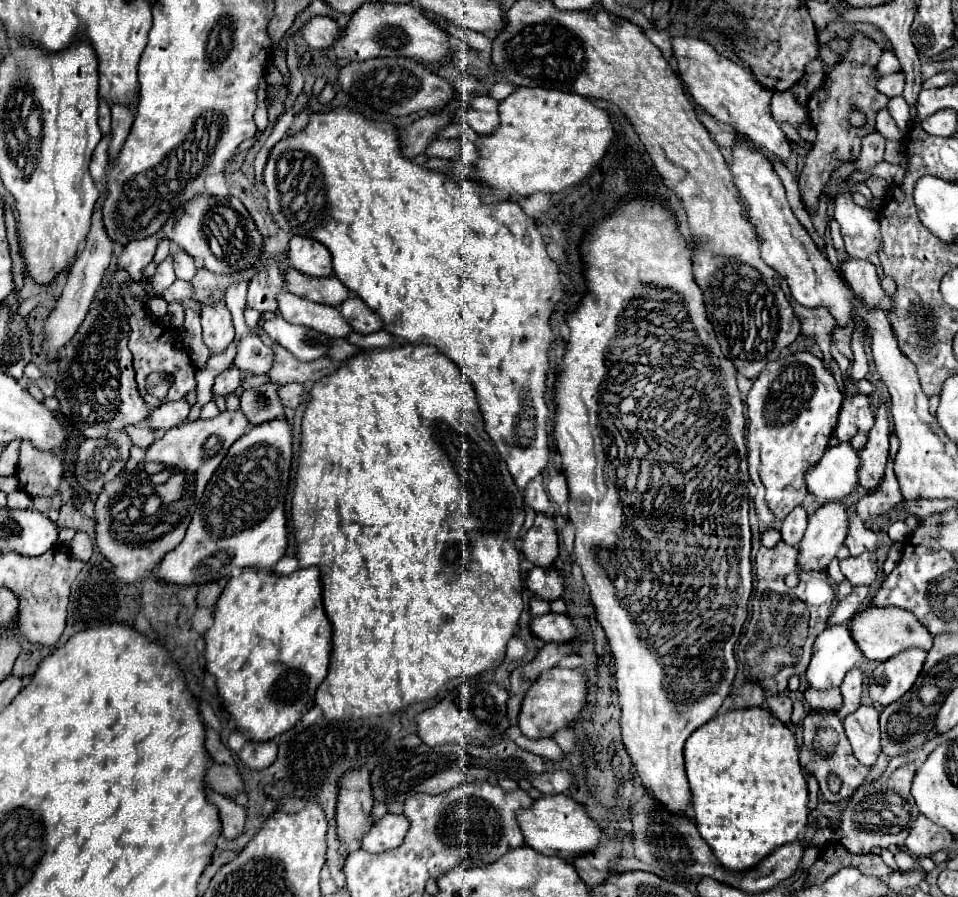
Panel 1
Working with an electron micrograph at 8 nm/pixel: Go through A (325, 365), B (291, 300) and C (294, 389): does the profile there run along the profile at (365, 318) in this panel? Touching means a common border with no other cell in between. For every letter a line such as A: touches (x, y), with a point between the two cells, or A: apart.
A: apart
B: touches (344, 319)
C: apart

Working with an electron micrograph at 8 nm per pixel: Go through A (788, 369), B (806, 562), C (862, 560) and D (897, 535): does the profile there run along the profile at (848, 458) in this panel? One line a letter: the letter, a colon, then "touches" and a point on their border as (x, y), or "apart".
A: touches (809, 468)
B: touches (832, 501)
C: apart
D: apart

